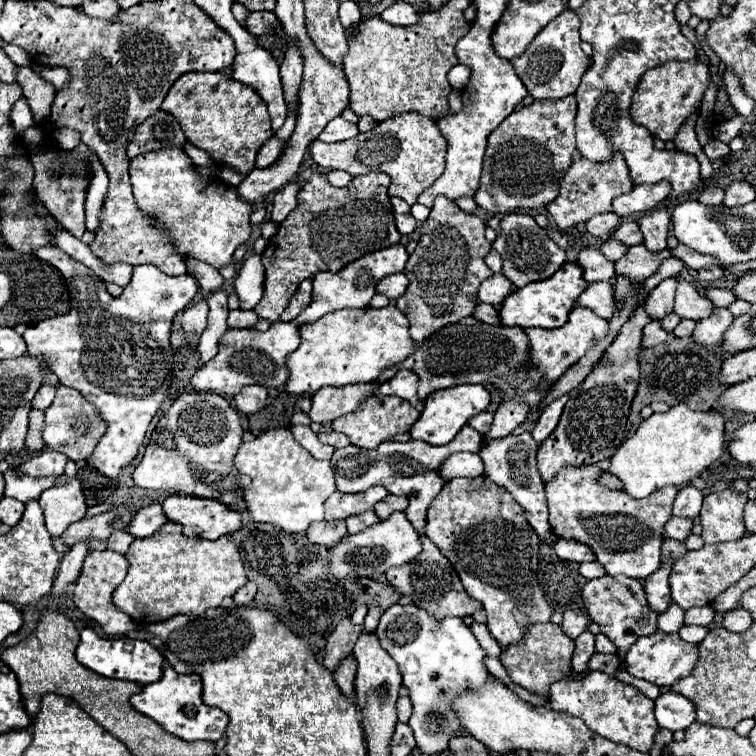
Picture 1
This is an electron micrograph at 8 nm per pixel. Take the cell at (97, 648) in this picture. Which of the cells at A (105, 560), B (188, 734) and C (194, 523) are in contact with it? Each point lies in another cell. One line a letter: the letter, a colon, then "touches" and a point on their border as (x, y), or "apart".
A: touches (113, 636)
B: touches (154, 681)
C: apart

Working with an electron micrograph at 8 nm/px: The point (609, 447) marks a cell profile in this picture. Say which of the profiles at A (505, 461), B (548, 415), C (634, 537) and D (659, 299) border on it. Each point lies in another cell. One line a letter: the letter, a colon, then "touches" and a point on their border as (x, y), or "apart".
A: touches (537, 466)
B: touches (558, 421)
C: touches (571, 466)
D: touches (647, 312)

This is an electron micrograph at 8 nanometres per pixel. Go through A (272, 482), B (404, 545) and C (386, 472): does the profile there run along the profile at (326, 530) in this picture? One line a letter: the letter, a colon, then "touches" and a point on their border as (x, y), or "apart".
A: touches (312, 523)
B: touches (339, 542)
C: apart

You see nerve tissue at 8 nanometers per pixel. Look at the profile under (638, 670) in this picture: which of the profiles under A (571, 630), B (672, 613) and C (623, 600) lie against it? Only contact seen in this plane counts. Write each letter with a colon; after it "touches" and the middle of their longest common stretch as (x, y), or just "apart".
A: apart
B: touches (666, 632)
C: touches (635, 641)

